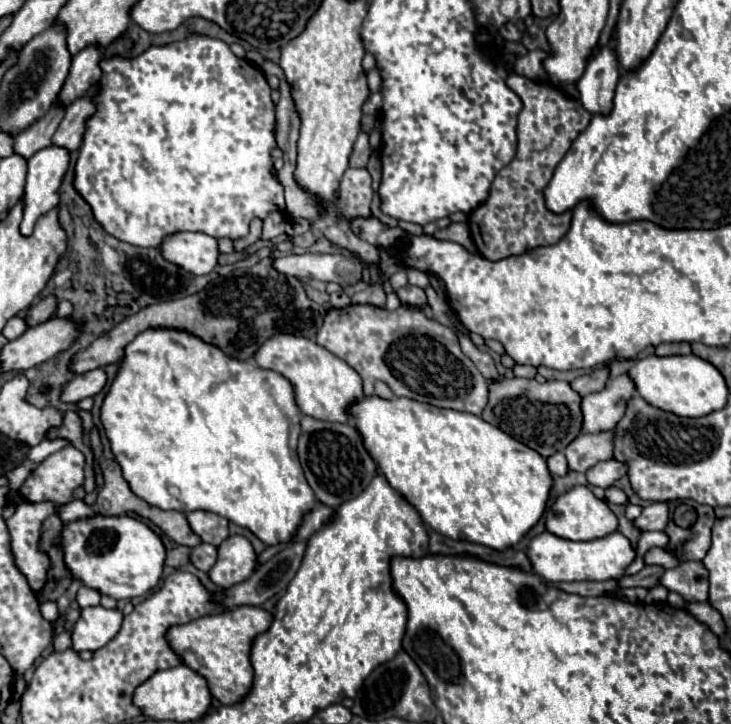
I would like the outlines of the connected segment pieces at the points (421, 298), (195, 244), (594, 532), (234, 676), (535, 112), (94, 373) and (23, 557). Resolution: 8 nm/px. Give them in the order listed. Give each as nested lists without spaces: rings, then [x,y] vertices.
[[[403,286],[397,290],[397,296],[403,304],[425,304],[427,296],[419,286]]]
[[[179,232],[163,240],[159,246],[163,256],[187,272],[195,272],[197,276],[209,274],[217,266],[217,240],[201,234],[201,232]]]
[[[575,486],[573,490],[559,496],[545,518],[547,518],[547,530],[567,540],[597,540],[617,530],[617,516],[611,512],[605,500],[593,496],[589,486]]]
[[[239,606],[237,618],[233,612],[223,612],[215,616],[203,616],[183,626],[173,626],[167,634],[171,648],[183,658],[183,662],[203,674],[209,682],[211,694],[221,704],[237,704],[241,702],[253,686],[253,666],[251,666],[251,644],[255,636],[269,630],[273,622],[273,614],[255,608],[255,606]]]
[[[509,74],[507,86],[523,102],[517,126],[517,154],[505,168],[497,172],[489,198],[469,214],[469,230],[477,252],[491,262],[507,256],[519,256],[539,246],[557,244],[565,236],[571,224],[571,212],[549,212],[545,208],[543,188],[549,184],[555,166],[565,156],[571,142],[587,128],[591,120],[591,112],[585,112],[579,100],[567,96],[557,86],[533,82],[519,74]]]
[[[97,368],[97,370],[91,370],[87,374],[77,374],[63,390],[61,394],[61,400],[63,402],[79,402],[83,398],[89,398],[89,396],[95,396],[99,394],[107,384],[107,374],[103,368]]]
[[[23,502],[17,506],[15,514],[7,520],[7,528],[9,528],[9,534],[11,534],[11,548],[13,548],[13,554],[15,554],[15,562],[19,566],[19,570],[27,576],[29,580],[29,586],[33,592],[39,592],[49,576],[49,568],[51,568],[51,560],[45,552],[41,552],[39,548],[39,540],[41,540],[41,526],[45,522],[47,516],[51,516],[53,512],[57,512],[57,504],[55,502],[39,502],[39,504],[33,504],[33,502]]]

